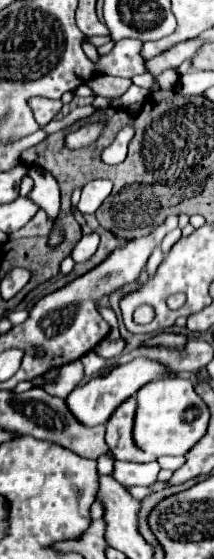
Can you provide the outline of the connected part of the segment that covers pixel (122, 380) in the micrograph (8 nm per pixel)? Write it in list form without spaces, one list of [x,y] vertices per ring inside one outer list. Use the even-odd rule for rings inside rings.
[[[138,357],[126,365],[120,365],[116,367],[114,371],[110,371],[106,377],[96,377],[92,381],[88,381],[86,385],[78,385],[66,399],[68,403],[68,409],[76,415],[76,419],[82,423],[82,425],[104,425],[108,423],[108,417],[112,417],[112,413],[116,411],[116,405],[122,405],[122,401],[126,401],[128,397],[136,395],[136,391],[150,383],[150,381],[156,381],[156,379],[164,379],[168,377],[170,369],[166,365],[160,365],[158,361],[152,361],[152,359],[146,359],[146,357]]]

